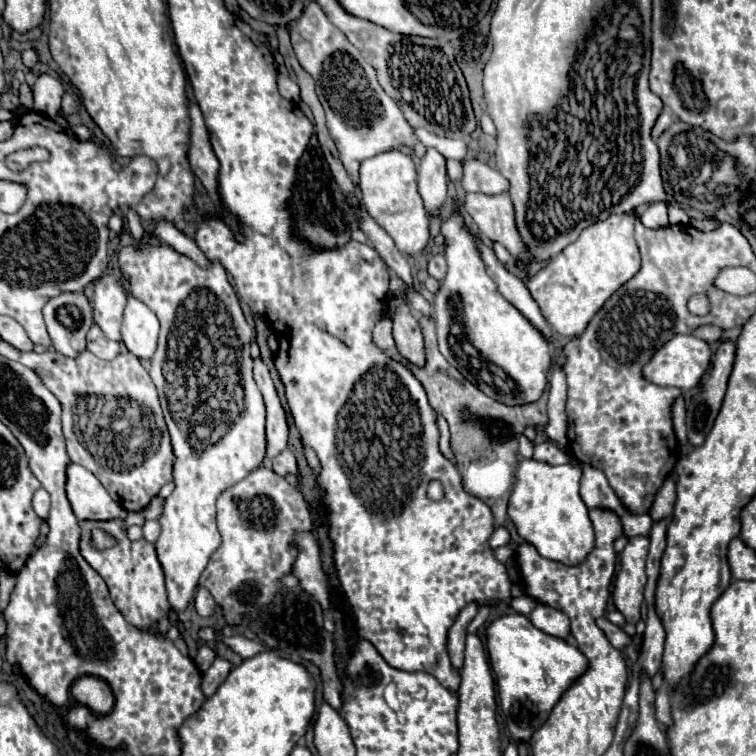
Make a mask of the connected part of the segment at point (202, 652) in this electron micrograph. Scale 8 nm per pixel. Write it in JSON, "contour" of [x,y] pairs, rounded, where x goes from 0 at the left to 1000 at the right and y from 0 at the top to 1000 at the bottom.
{"contour":[[[269,852],[269,854],[263,857],[263,865],[258,868],[258,878],[263,881],[263,886],[266,886],[266,889],[271,889],[271,886],[282,878],[284,868],[287,868],[287,865],[284,865],[284,860],[282,860],[282,857],[276,857],[274,852]]]}

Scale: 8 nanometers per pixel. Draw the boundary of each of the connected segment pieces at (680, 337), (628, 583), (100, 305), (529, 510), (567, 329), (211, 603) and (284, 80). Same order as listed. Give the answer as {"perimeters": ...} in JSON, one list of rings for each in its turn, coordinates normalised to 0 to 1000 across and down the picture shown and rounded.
{"perimeters":[[[[893,442],[851,484],[851,500],[864,508],[872,508],[872,511],[893,511],[901,516],[911,516],[925,508],[938,479],[940,479],[940,460],[935,452],[930,452],[914,442]]],[[[840,709],[829,714],[821,730],[821,754],[811,778],[811,796],[829,823],[843,825],[856,772],[853,741],[858,728],[858,709]]],[[[134,365],[126,370],[123,426],[144,450],[160,450],[160,421],[165,399],[165,384],[149,365]]],[[[692,606],[684,614],[684,635],[673,656],[673,685],[687,709],[705,720],[710,730],[742,746],[766,746],[782,730],[787,709],[779,688],[779,675],[766,656],[769,616],[747,614],[729,616],[705,606]]],[[[824,283],[806,286],[803,291],[774,302],[758,323],[745,328],[734,344],[700,368],[700,386],[734,439],[750,447],[769,444],[779,423],[808,394],[808,389],[843,362],[848,341],[837,315],[837,294],[835,283]]],[[[263,778],[261,788],[258,788],[258,807],[263,815],[282,815],[284,812],[284,794],[282,788],[271,780],[271,778]]],[[[369,98],[366,111],[369,111],[369,122],[372,122],[374,130],[380,130],[380,132],[385,132],[385,135],[390,135],[390,138],[396,135],[396,114],[393,114],[388,106],[382,106],[380,101]]]]}

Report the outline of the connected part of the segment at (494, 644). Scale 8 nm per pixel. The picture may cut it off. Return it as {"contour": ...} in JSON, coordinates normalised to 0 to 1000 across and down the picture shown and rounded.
{"contour":[[[671,812],[655,817],[644,833],[644,865],[655,892],[663,939],[681,981],[697,981],[702,971],[724,952],[739,921],[776,884],[776,870],[747,847],[726,841],[708,831],[697,815]]]}

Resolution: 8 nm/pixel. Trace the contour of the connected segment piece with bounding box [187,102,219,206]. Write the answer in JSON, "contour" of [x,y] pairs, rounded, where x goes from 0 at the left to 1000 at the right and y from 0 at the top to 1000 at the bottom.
{"contour":[[[250,135],[250,156],[253,156],[253,172],[250,172],[250,220],[255,230],[269,241],[274,249],[279,265],[290,272],[290,259],[284,259],[284,233],[290,225],[290,214],[284,212],[284,204],[279,201],[279,188],[274,180],[274,169],[269,164],[266,146],[258,135]]]}

